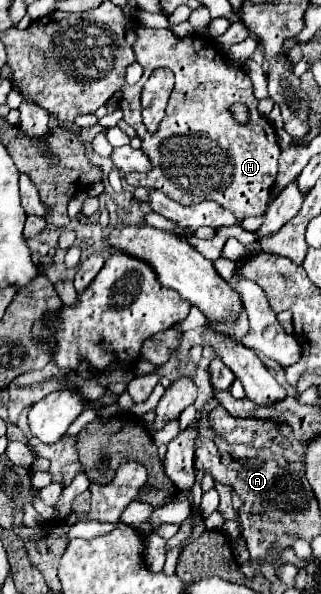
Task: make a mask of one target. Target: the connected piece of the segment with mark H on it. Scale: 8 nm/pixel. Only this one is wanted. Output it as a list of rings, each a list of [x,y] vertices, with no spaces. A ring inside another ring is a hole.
[[[146,26],[136,28],[134,56],[136,56],[136,62],[143,68],[143,75],[140,82],[124,88],[120,106],[124,110],[124,122],[128,122],[136,130],[138,138],[142,140],[140,150],[144,154],[148,154],[152,168],[150,168],[150,172],[142,172],[142,174],[128,172],[124,176],[126,184],[132,186],[132,188],[138,188],[138,186],[156,188],[156,190],[164,192],[168,198],[172,198],[174,202],[178,202],[182,206],[190,206],[190,168],[218,168],[218,172],[214,170],[208,176],[204,176],[204,180],[208,182],[206,198],[216,200],[222,208],[230,210],[232,214],[236,214],[242,220],[248,218],[248,216],[264,214],[268,198],[270,198],[270,188],[274,188],[274,182],[276,182],[280,146],[278,146],[276,130],[274,130],[272,122],[258,114],[258,108],[256,108],[258,100],[254,98],[252,82],[250,82],[248,74],[226,66],[222,54],[212,44],[204,42],[198,36],[178,38],[170,30],[156,30],[156,28],[146,28]],[[157,68],[172,70],[174,76],[176,76],[176,82],[174,82],[174,90],[168,98],[166,116],[160,124],[160,130],[156,134],[150,134],[142,124],[140,92],[142,92],[142,86],[146,84],[148,76]],[[234,102],[244,102],[250,108],[250,122],[246,126],[238,126],[234,122],[234,118],[230,114],[230,104],[234,104]]]

